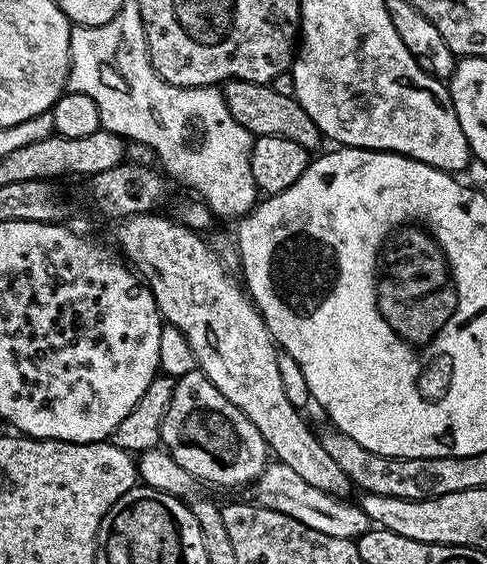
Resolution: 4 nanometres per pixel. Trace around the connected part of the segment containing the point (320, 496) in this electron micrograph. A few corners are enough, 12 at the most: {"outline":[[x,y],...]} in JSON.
{"outline":[[271,461],[253,501],[324,536],[372,528],[357,501],[312,488]]}

